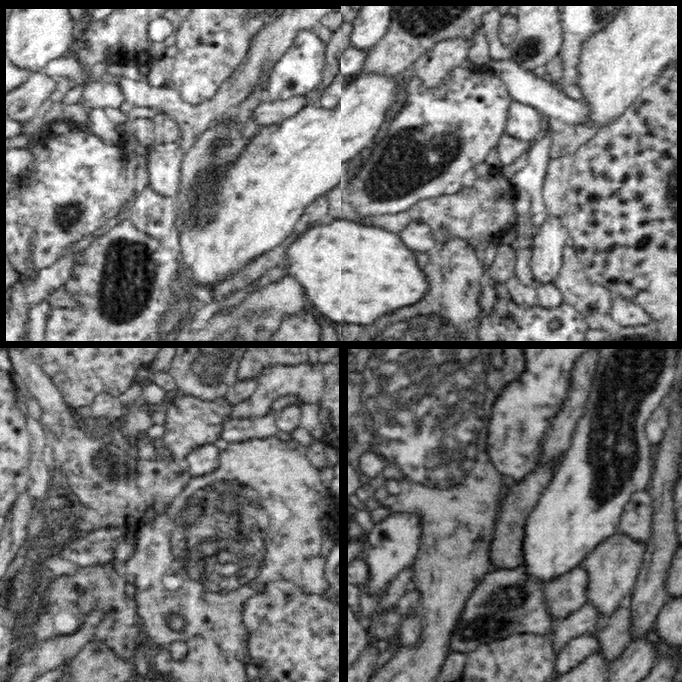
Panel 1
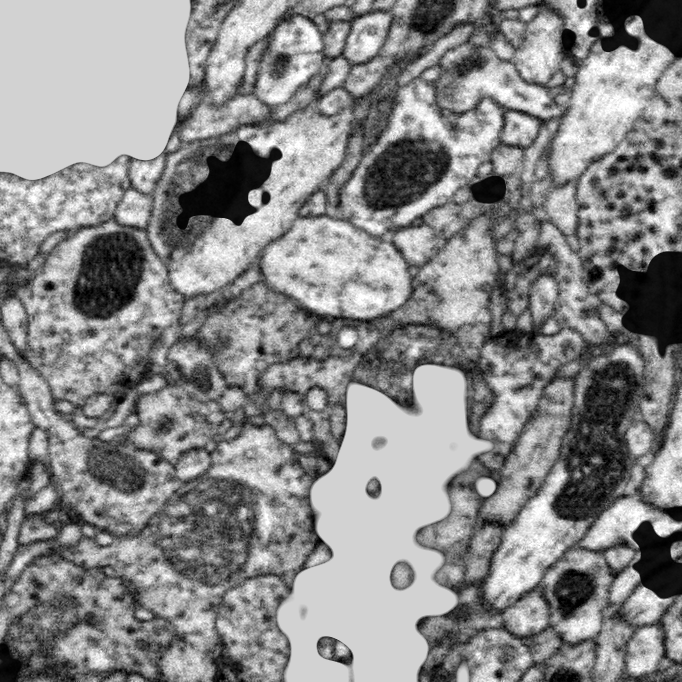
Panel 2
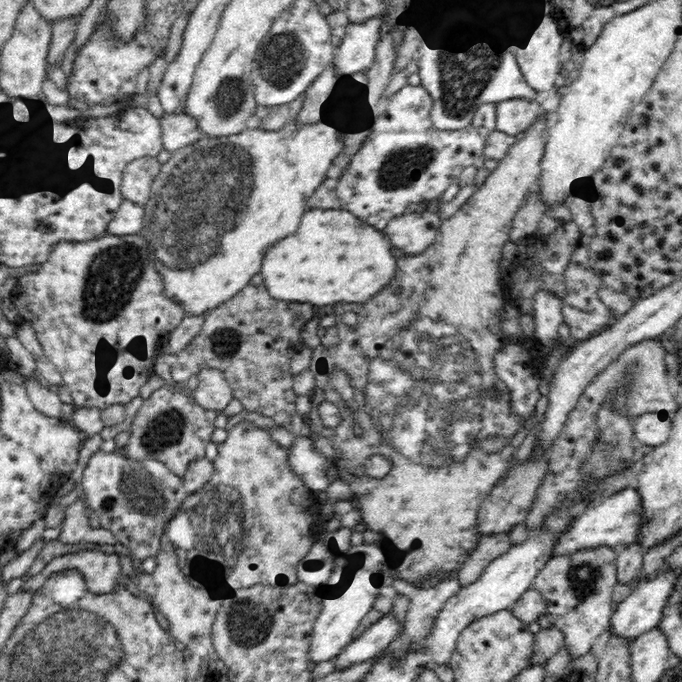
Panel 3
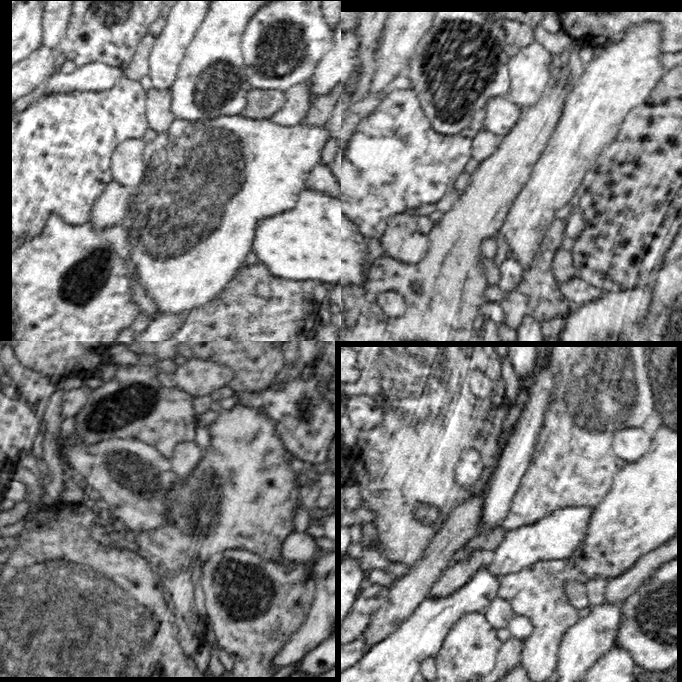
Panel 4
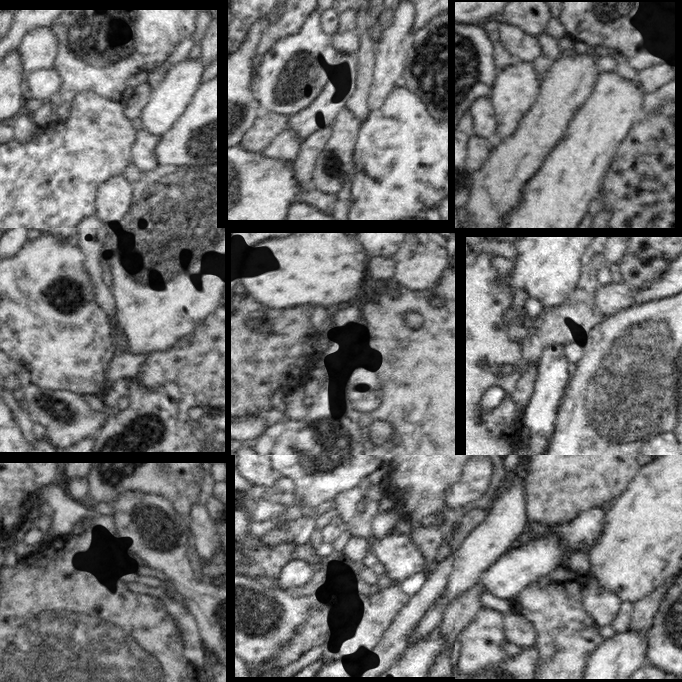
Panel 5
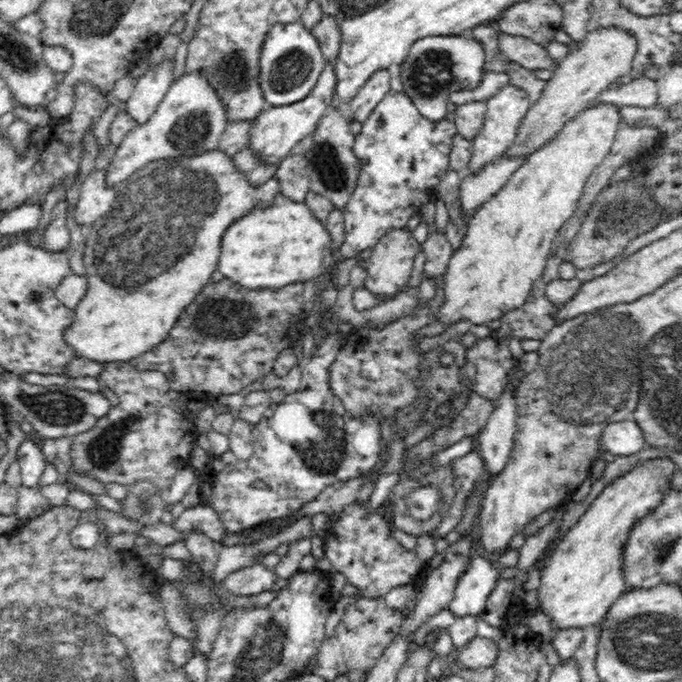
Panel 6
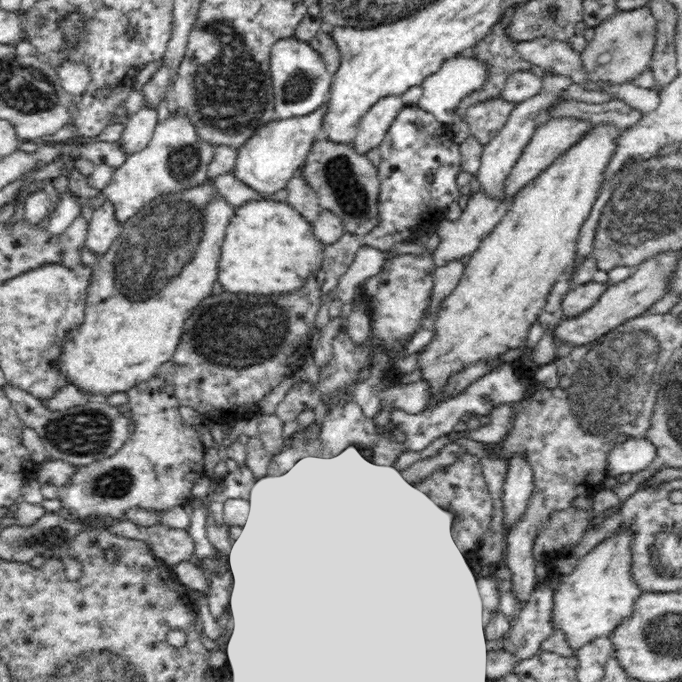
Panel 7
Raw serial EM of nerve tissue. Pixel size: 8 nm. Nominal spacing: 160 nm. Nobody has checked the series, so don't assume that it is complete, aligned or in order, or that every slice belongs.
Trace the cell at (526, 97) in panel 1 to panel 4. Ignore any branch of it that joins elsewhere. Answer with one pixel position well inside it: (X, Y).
(464, 62)

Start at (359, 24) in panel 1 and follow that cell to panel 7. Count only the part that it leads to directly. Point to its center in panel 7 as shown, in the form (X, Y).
(268, 162)

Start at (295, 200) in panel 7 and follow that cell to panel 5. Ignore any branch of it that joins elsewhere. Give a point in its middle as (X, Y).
(311, 148)

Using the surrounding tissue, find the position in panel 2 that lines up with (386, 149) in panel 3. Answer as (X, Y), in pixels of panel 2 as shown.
(381, 161)

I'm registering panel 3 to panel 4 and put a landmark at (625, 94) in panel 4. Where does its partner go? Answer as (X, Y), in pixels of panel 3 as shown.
(631, 93)

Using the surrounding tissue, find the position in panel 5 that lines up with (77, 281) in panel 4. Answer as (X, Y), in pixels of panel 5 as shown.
(75, 292)

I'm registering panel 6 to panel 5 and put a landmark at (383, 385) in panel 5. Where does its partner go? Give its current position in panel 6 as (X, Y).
(358, 376)

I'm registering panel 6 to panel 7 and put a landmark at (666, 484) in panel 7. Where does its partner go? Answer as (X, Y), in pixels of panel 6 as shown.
(645, 475)

